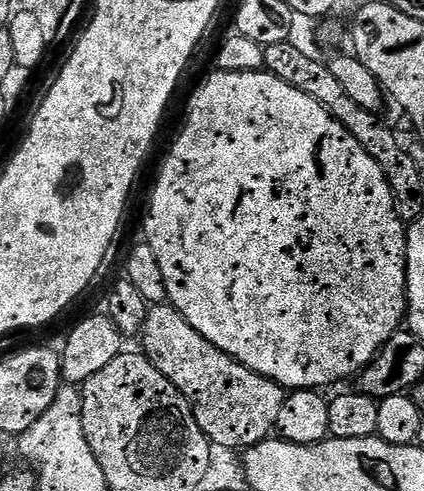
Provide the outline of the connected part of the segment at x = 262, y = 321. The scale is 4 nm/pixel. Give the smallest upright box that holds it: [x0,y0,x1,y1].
[143,69,407,391]

